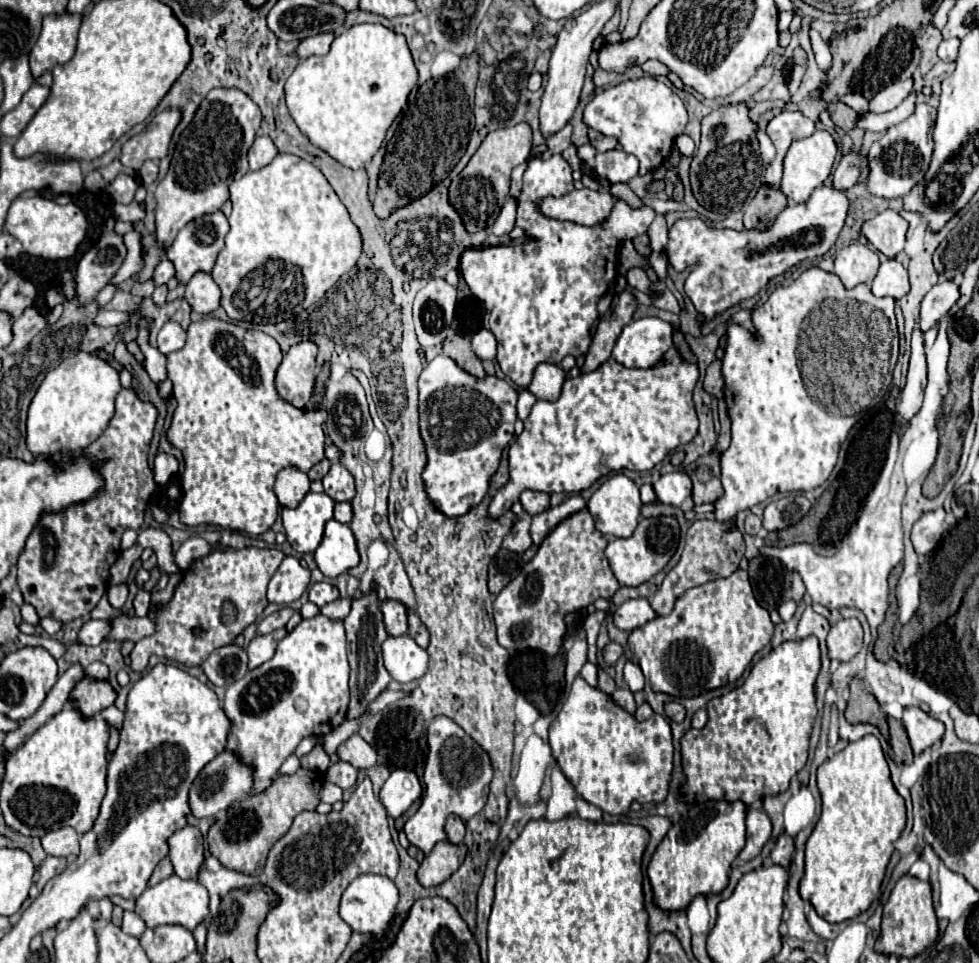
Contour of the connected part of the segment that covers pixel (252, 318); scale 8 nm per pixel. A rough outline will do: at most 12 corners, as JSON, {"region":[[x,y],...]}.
{"region":[[324,173],[232,181],[212,269],[232,321],[320,301],[362,239]]}

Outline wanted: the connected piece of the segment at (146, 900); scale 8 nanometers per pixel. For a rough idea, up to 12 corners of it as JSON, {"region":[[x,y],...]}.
{"region":[[170,875],[136,899],[146,927],[194,931],[210,915],[196,879]]}

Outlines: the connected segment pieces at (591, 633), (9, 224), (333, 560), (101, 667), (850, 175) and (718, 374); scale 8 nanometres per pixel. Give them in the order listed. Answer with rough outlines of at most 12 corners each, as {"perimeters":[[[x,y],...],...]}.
{"perimeters":[[[594,611],[584,621],[588,633],[588,661],[596,663],[596,635],[604,611]],[[14,199],[6,231],[28,255],[72,257],[88,227],[74,203]],[[330,519],[314,559],[326,577],[360,563],[350,527]],[[100,661],[86,667],[92,679],[108,679],[108,667]],[[848,153],[834,171],[832,187],[850,189],[858,179],[860,155]],[[716,359],[708,365],[704,389],[722,397],[724,379],[722,363]]]}

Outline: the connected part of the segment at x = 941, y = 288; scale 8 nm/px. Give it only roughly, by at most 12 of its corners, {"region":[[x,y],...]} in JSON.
{"region":[[954,279],[936,283],[922,299],[920,329],[928,331],[958,301]]}

